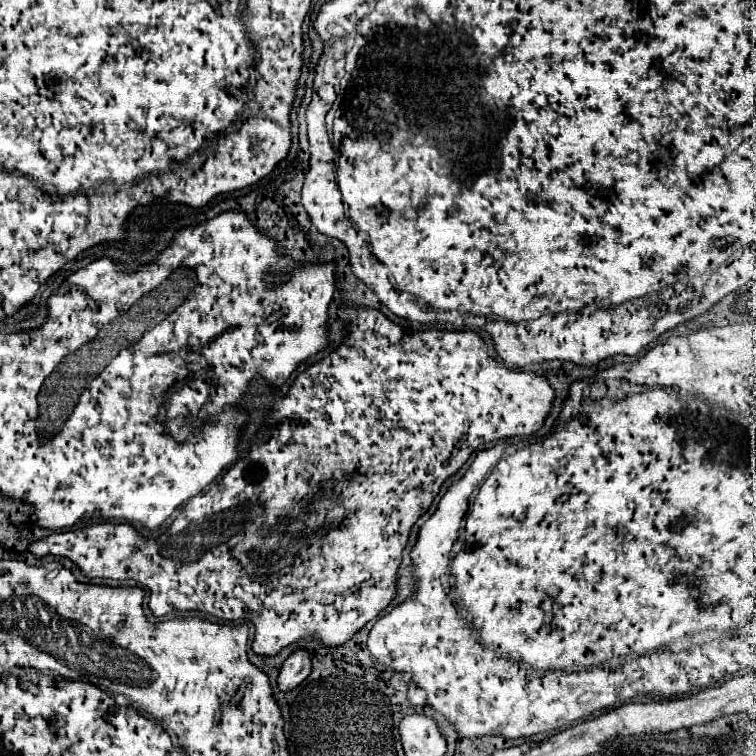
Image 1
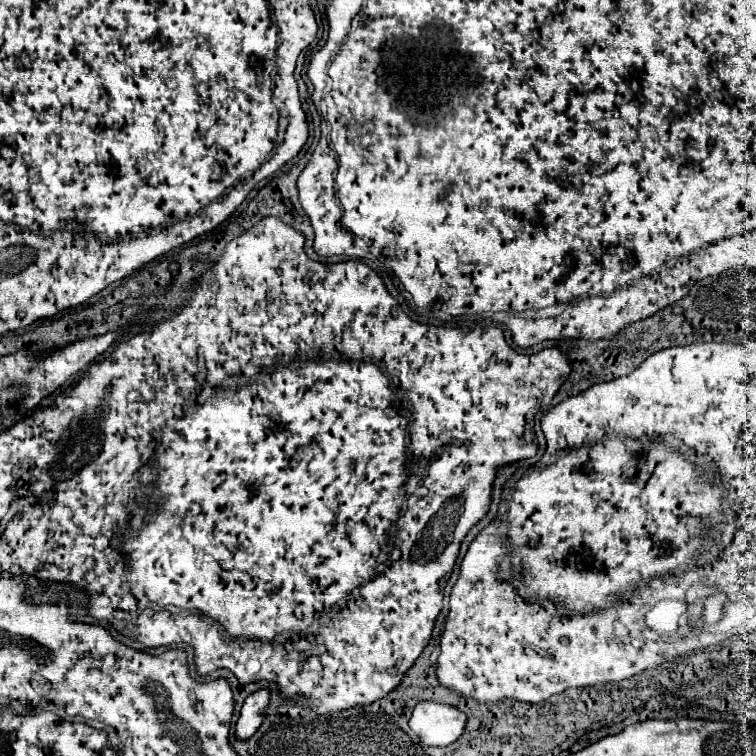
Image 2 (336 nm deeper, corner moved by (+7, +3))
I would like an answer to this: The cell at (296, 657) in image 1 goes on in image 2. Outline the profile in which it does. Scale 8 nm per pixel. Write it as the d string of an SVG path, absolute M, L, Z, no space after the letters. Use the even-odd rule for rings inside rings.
M258 690L258 692L250 694L244 700L240 718L236 720L236 726L234 726L236 740L242 740L244 742L244 740L250 740L254 736L254 732L262 724L264 710L268 706L268 698L270 698L270 692L268 690Z

